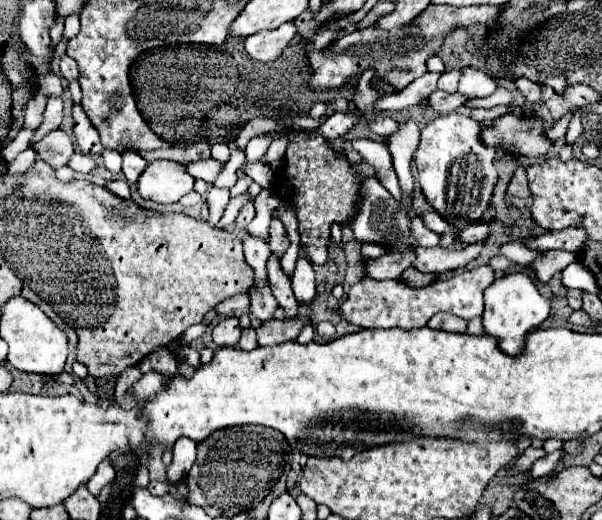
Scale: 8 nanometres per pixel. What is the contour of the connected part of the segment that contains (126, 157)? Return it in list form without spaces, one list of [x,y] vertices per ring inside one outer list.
[[[135,151],[123,153],[123,175],[127,181],[137,183],[139,175],[145,171],[145,167],[147,167],[147,161],[141,155],[137,155]]]

